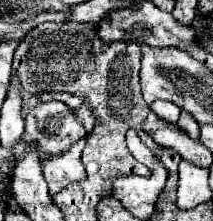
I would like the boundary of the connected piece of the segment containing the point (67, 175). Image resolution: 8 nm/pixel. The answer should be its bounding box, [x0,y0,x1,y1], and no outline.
[42,139,86,195]

